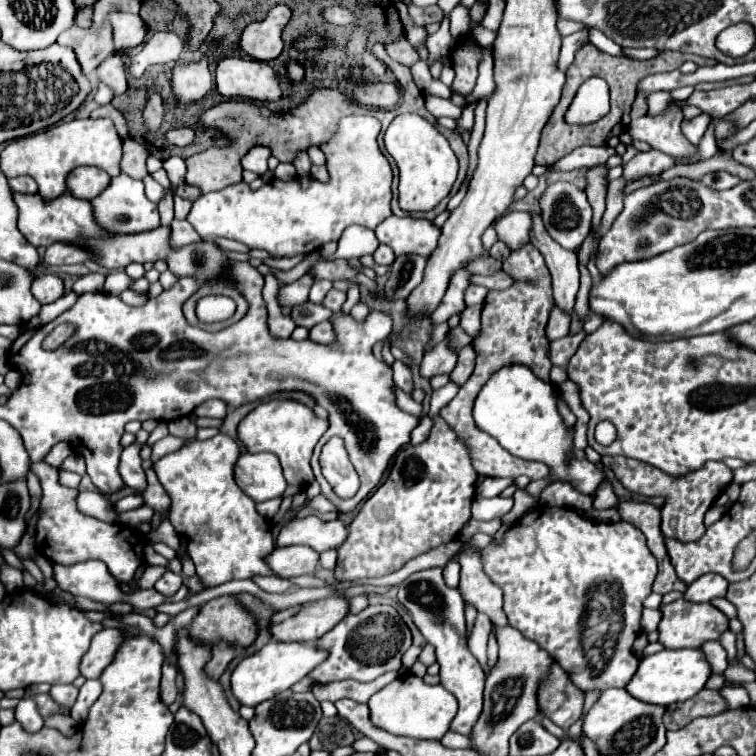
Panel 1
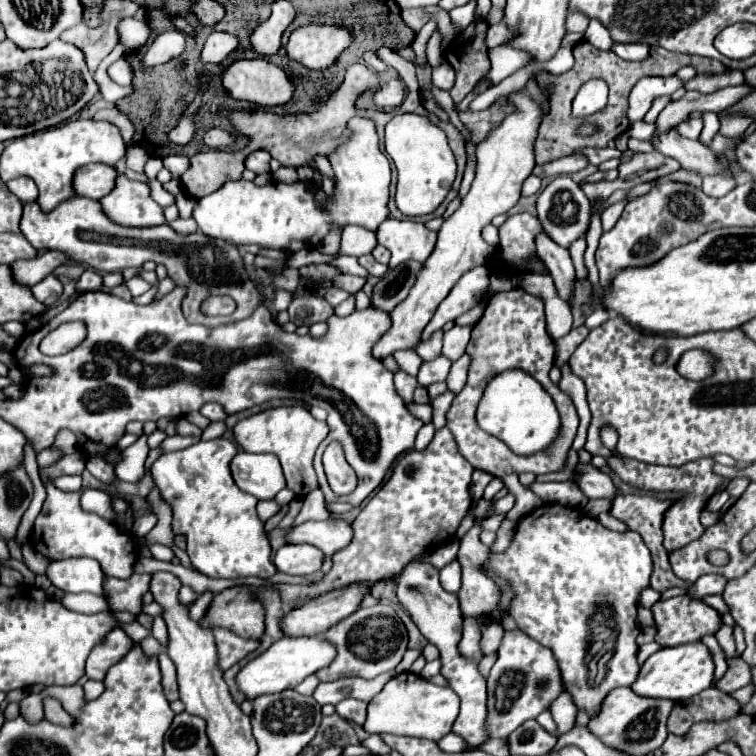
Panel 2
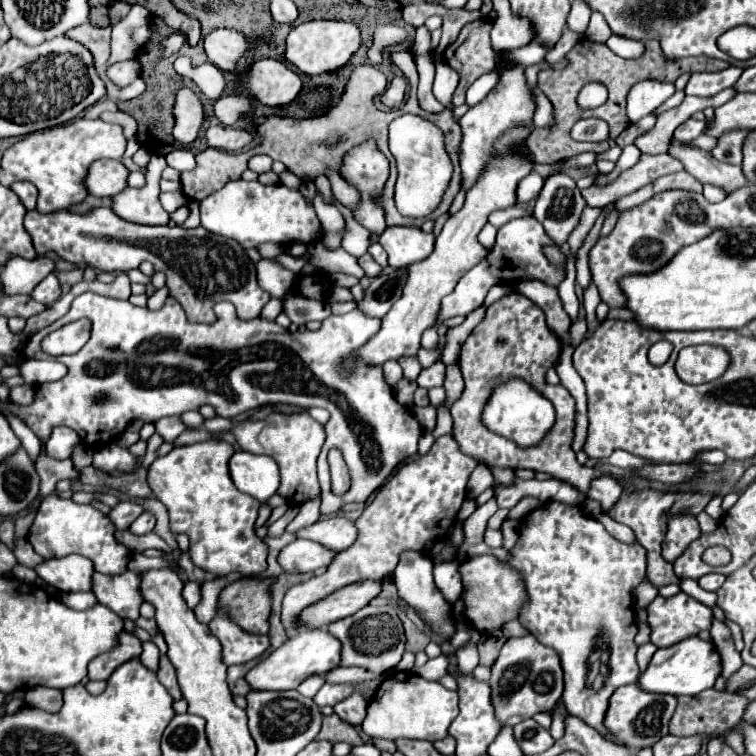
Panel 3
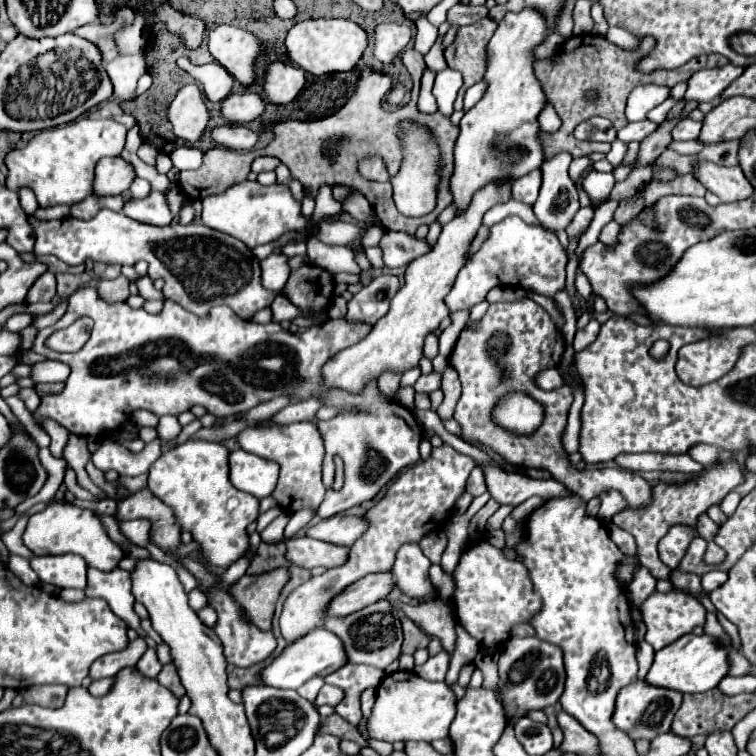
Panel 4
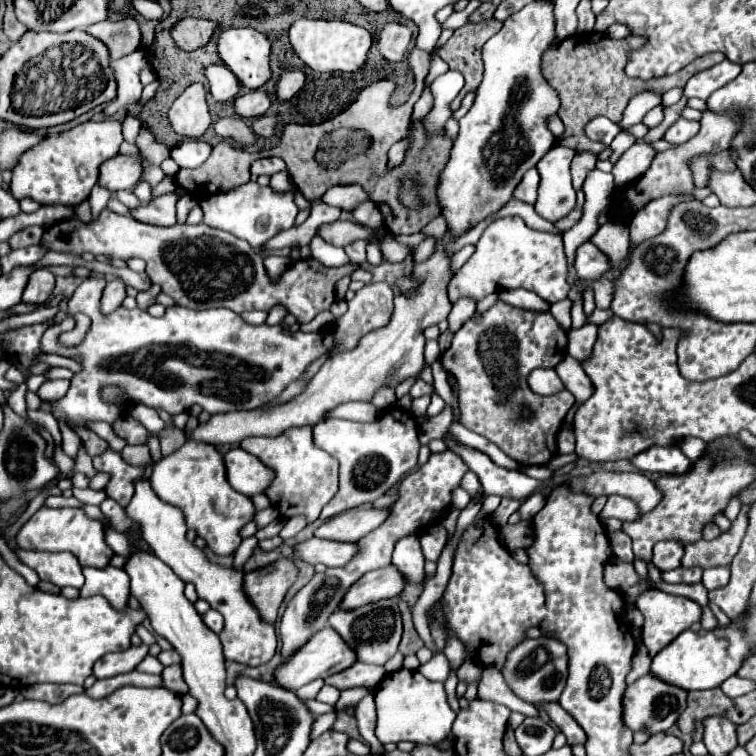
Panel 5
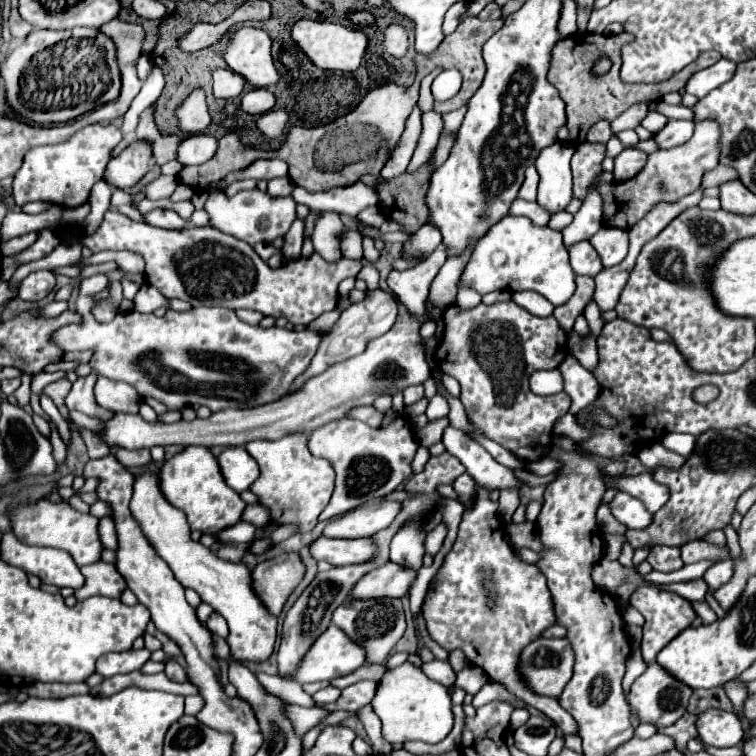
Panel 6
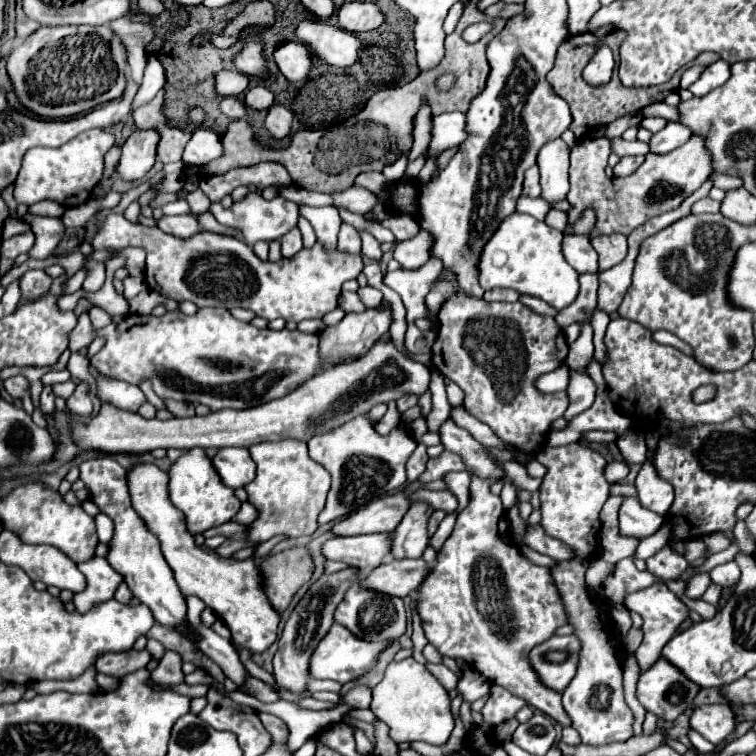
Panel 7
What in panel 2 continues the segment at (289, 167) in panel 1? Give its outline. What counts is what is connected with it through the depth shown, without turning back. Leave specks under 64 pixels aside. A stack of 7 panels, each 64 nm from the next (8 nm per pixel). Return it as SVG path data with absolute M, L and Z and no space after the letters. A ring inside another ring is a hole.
M281 166L276 172L273 173L273 178L277 182L285 184L292 184L299 181L296 169L287 166Z

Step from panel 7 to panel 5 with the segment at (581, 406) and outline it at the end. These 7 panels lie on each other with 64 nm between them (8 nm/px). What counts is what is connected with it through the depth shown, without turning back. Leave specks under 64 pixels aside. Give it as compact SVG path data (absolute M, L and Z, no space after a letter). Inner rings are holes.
M566 356L558 366L556 372L560 376L560 380L564 382L564 388L570 390L576 396L576 402L582 404L586 398L590 398L592 392L592 382L588 380L588 376L584 374L580 362L572 356Z

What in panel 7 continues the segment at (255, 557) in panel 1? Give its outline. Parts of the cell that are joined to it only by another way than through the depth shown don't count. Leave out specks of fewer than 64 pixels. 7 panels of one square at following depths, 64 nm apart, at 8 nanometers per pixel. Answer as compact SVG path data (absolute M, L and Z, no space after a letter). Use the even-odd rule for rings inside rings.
M192 448L184 452L176 462L172 462L168 478L170 500L178 510L184 512L190 534L202 534L214 526L230 522L242 506L242 502L234 496L234 490L222 484L222 478L216 474L216 468L202 448Z

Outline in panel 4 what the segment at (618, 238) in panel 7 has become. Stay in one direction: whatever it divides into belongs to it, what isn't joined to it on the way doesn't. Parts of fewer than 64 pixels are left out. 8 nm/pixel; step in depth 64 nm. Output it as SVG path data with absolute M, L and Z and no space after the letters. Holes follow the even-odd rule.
M610 222L610 224L606 224L604 228L602 228L602 232L600 232L600 242L614 242L616 240L616 234L620 232L620 224L614 224L614 222Z

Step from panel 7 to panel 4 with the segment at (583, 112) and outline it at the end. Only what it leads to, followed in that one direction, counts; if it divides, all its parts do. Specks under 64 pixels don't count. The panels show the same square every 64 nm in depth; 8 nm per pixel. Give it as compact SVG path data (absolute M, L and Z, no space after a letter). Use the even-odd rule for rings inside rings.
M588 34L588 36L576 36L576 38L568 40L558 54L558 64L550 64L550 60L538 60L536 62L536 66L534 66L536 78L538 78L546 98L554 104L554 108L562 120L562 126L558 132L554 132L554 134L540 132L540 144L544 150L544 160L554 158L560 152L570 152L574 158L588 156L594 152L608 153L611 147L602 147L600 142L578 141L572 136L572 130L576 124L580 124L582 120L588 120L590 116L604 116L612 122L616 132L622 130L628 124L628 120L624 116L626 98L632 92L632 88L636 88L638 84L660 84L660 86L672 88L674 84L688 80L698 70L722 68L728 64L728 60L724 56L712 54L712 56L692 58L684 66L678 66L676 70L654 70L652 74L640 74L640 70L636 70L636 66L640 62L640 58L646 58L654 50L654 44L656 44L656 40L652 36L644 36L640 42L640 48L636 52L624 52L618 46L610 44L606 38ZM590 88L600 92L600 98L596 102L584 100L584 92Z

